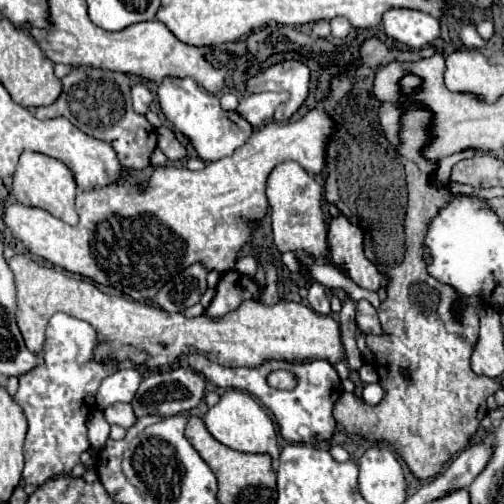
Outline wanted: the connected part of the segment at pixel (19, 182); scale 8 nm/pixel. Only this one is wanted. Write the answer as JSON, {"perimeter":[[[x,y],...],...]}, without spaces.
{"perimeter":[[[26,151],[20,155],[16,173],[14,173],[14,183],[12,183],[12,193],[16,201],[32,207],[46,209],[54,217],[76,225],[78,223],[78,213],[74,209],[74,197],[76,197],[76,181],[72,171],[58,159],[42,155],[42,153],[32,153]]]}

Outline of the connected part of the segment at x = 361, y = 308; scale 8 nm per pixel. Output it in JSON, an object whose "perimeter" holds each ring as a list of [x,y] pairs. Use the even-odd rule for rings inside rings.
{"perimeter":[[[358,301],[356,303],[356,323],[362,329],[362,333],[372,333],[372,335],[382,335],[384,329],[378,321],[378,311],[368,303],[368,301]]]}

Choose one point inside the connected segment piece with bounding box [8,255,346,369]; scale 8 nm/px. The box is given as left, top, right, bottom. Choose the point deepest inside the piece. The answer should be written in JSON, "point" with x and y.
{"point":[146,337]}

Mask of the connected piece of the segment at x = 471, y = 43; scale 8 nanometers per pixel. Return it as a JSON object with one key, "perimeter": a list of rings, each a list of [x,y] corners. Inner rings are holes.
{"perimeter":[[[468,23],[468,25],[464,25],[464,27],[460,29],[460,41],[462,41],[468,49],[482,49],[482,47],[486,45],[486,41],[478,35],[478,31],[476,31],[476,27],[474,27],[472,23]]]}

